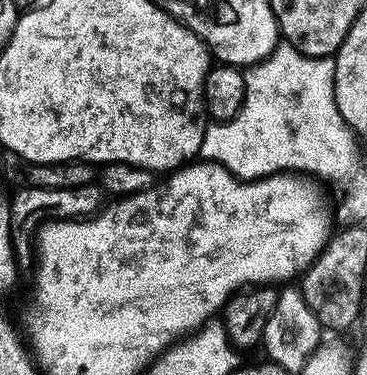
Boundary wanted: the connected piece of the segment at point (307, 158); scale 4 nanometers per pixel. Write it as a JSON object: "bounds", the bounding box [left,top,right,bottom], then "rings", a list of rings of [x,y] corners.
{"bounds":[198,44,351,180],"rings":[[[286,44],[275,47],[275,51],[262,62],[246,67],[245,100],[235,118],[228,122],[208,125],[198,153],[200,159],[224,166],[230,174],[240,180],[256,180],[284,172],[321,173],[342,172],[351,166],[351,138],[335,114],[335,59],[310,58],[297,48]]]}

